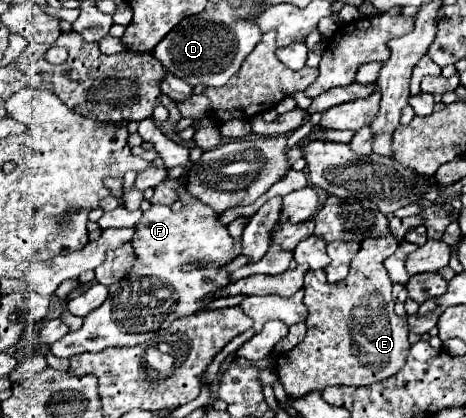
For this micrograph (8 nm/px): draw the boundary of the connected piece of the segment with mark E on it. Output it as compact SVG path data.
M389 232L385 238L367 238L351 260L349 276L337 284L329 284L325 270L309 270L305 274L305 306L309 316L307 336L285 354L283 374L279 376L285 392L291 398L301 398L311 390L325 390L327 386L367 386L381 382L405 364L409 354L407 316L393 312L391 278L383 260L397 250L397 240Z

